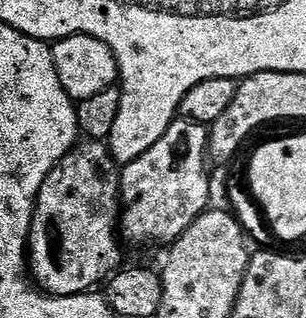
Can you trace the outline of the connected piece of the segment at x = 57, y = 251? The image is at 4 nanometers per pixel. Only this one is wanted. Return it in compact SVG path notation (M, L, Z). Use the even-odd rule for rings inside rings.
M102 140L83 141L68 151L59 162L55 162L52 172L38 188L38 201L34 203L34 219L28 239L28 274L39 291L48 293L53 298L85 294L93 291L97 282L105 283L123 265L122 246L118 243L119 177L119 167L110 157L107 143Z

